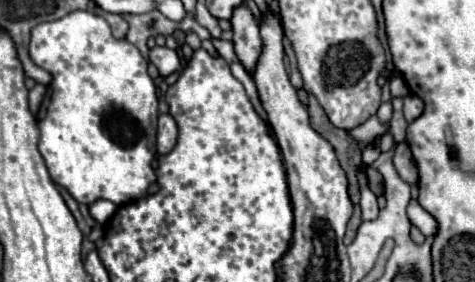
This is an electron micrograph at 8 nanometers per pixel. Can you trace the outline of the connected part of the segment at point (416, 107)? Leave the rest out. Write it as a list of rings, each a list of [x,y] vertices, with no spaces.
[[[406,95],[404,97],[404,117],[408,123],[412,123],[420,113],[424,111],[424,103],[416,95]]]

